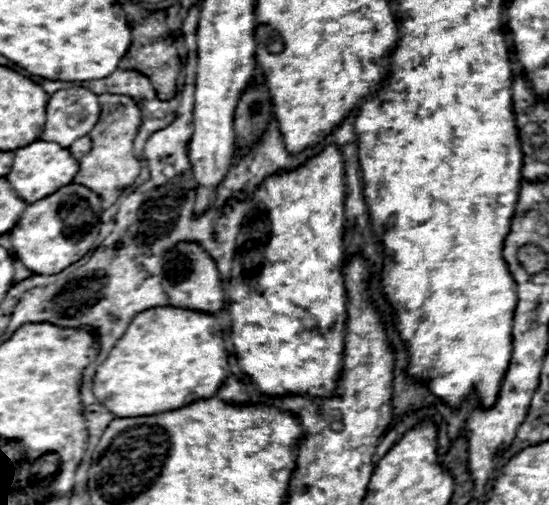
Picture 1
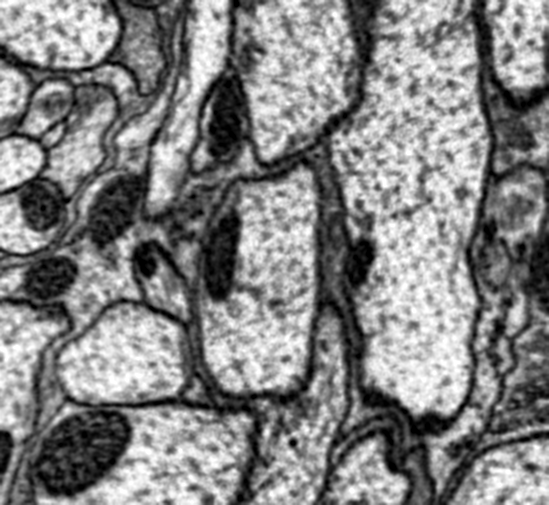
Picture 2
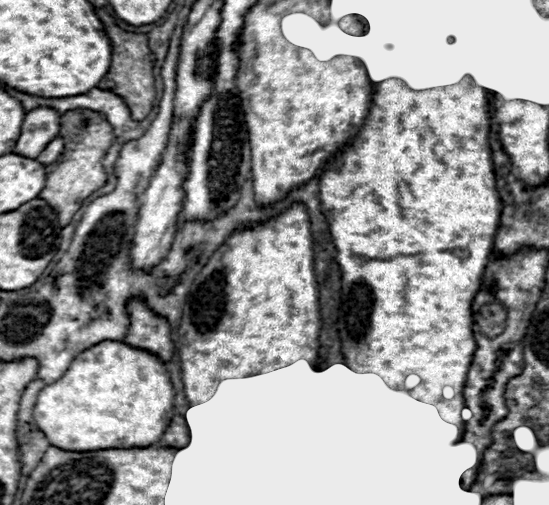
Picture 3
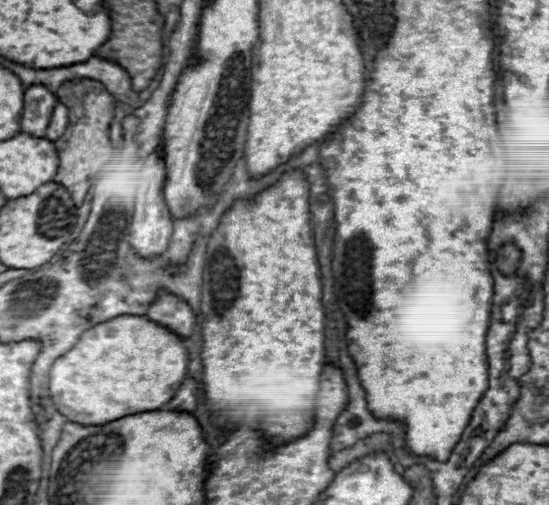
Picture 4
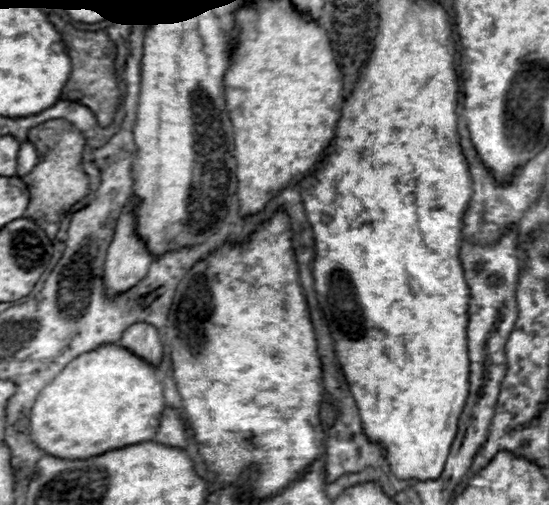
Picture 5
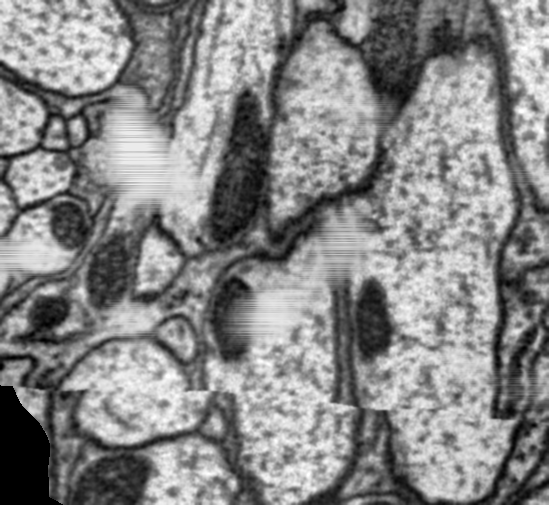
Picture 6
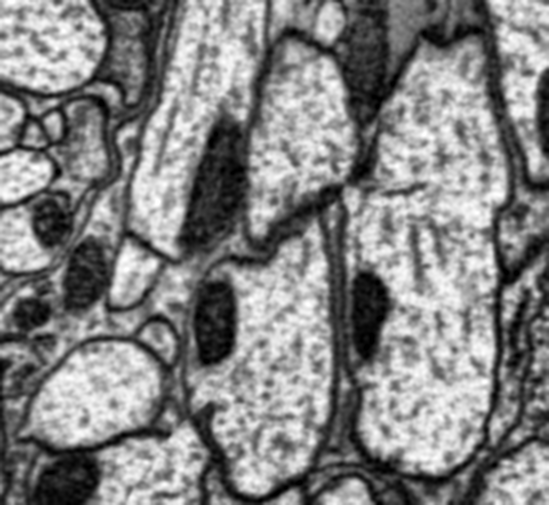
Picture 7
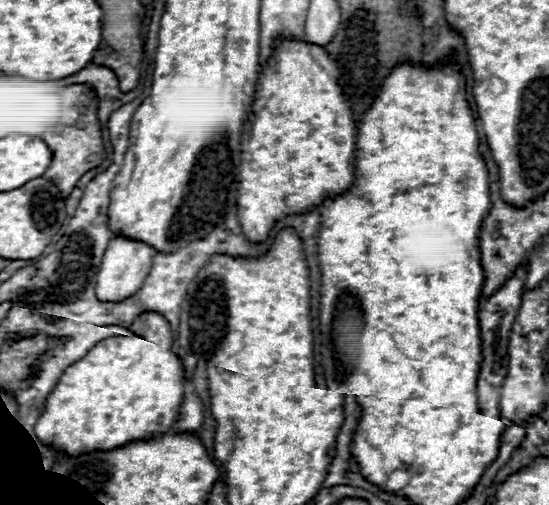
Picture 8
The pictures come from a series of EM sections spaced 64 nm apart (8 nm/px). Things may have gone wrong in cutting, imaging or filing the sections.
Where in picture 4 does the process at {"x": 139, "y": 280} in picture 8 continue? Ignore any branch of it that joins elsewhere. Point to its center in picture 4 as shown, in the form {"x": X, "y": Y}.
{"x": 151, "y": 228}

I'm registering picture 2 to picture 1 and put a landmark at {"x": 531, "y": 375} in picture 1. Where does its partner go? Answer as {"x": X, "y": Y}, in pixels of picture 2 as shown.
{"x": 491, "y": 387}

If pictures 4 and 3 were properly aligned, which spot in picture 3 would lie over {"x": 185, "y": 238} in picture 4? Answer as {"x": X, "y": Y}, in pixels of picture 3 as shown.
{"x": 179, "y": 268}

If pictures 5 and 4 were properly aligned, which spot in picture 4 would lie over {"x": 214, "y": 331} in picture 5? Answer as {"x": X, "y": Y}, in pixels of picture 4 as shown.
{"x": 245, "y": 317}

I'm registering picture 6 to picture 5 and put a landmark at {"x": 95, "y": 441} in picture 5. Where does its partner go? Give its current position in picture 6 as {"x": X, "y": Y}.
{"x": 142, "y": 426}

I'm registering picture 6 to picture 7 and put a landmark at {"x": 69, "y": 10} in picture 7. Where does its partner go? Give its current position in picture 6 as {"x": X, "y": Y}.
{"x": 96, "y": 14}

